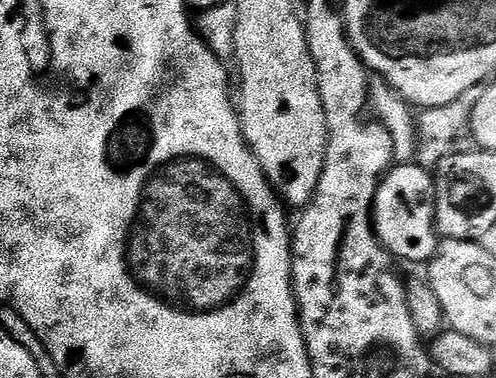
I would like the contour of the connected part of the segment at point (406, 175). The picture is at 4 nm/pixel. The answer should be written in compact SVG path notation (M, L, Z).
M394 163L389 173L381 179L379 190L375 194L373 203L373 229L377 231L377 240L389 252L390 256L398 261L406 260L409 264L428 265L433 255L437 253L439 233L437 219L435 218L435 176L432 171L420 168L420 163L412 164Z

